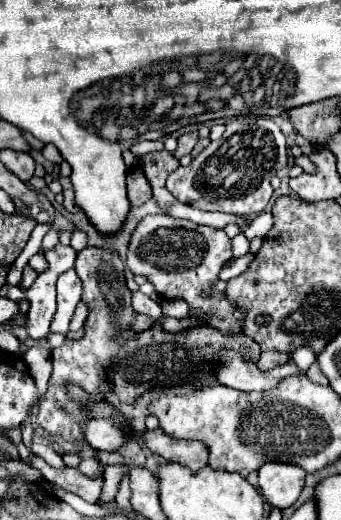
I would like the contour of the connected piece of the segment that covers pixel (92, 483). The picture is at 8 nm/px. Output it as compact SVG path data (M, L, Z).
M32 451L28 453L26 463L36 467L50 485L60 487L64 491L70 491L70 493L82 497L88 503L96 503L98 497L100 497L102 481L104 481L104 465L102 463L100 463L100 471L98 471L96 477L88 477L82 471L70 469L70 467L66 467L66 469L52 469L42 457L34 455Z

